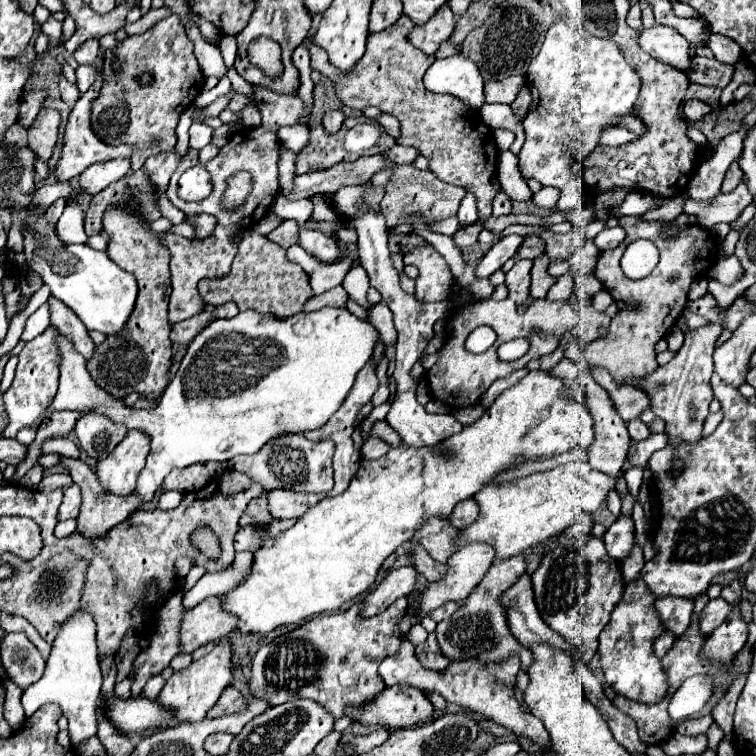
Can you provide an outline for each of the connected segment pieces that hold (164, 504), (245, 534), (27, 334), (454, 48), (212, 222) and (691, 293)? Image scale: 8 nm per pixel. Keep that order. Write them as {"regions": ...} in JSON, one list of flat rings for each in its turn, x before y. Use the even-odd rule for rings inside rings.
{"regions":[[[178,490,164,492,164,494,160,496,160,502,158,502,160,510,170,510,170,508,176,508,176,504,180,504,182,496,184,496,184,492,178,492]],[[298,518,274,521,266,527,257,525,248,525,240,528,234,539,234,548,236,553,243,551,255,552,259,549,267,538,276,537,278,532,283,532,291,528]],[[48,304,40,306,28,320,26,320,26,326,24,326,24,332,20,336,22,342,30,342,34,340,36,336,40,336,46,328,50,326,50,320,48,320]],[[450,38,448,40,444,40,442,44,440,44,440,48,438,48,438,52,434,54,436,58,444,58,444,56,452,56,452,54,458,54,460,52,460,46,458,44,454,44]],[[196,214,196,216,186,216,186,222,190,222,196,230,196,238,202,240,206,236,210,236,216,228,216,218,210,214]],[[704,278,695,280,687,293,688,300,696,300,708,292,707,281]]]}

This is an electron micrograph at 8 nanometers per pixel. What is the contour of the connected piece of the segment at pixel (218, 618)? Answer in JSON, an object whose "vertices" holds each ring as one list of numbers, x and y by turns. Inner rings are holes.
{"vertices":[[218,596,200,602,182,616,180,654,192,654,196,648,228,636,234,626,236,616,224,614]]}

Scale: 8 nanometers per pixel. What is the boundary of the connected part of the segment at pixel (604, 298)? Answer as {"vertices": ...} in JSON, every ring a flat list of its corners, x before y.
{"vertices":[[600,290,594,298,592,298,592,306,594,306,594,310,598,310,598,312,604,312,606,310,606,306,610,306,614,300,612,300,612,296,606,292,606,290]]}

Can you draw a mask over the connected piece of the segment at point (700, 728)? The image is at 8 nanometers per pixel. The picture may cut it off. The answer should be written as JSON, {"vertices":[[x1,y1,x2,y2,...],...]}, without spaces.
{"vertices":[[712,716,690,718,690,720,684,720,684,722,680,722,678,730,680,730,680,734,696,736,696,734,704,734,704,732,710,728,710,724,712,724,712,722,714,722,714,720,712,720]]}

